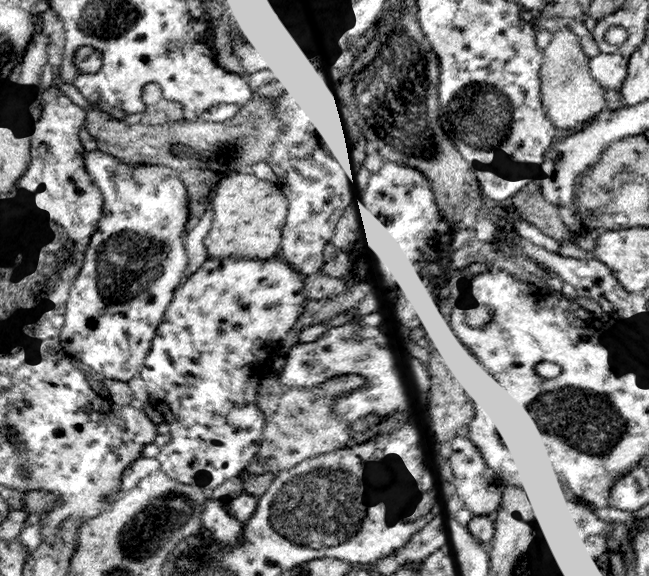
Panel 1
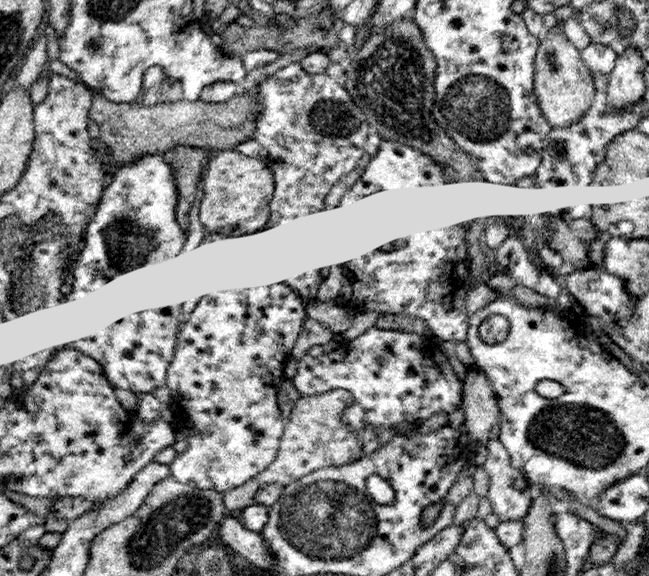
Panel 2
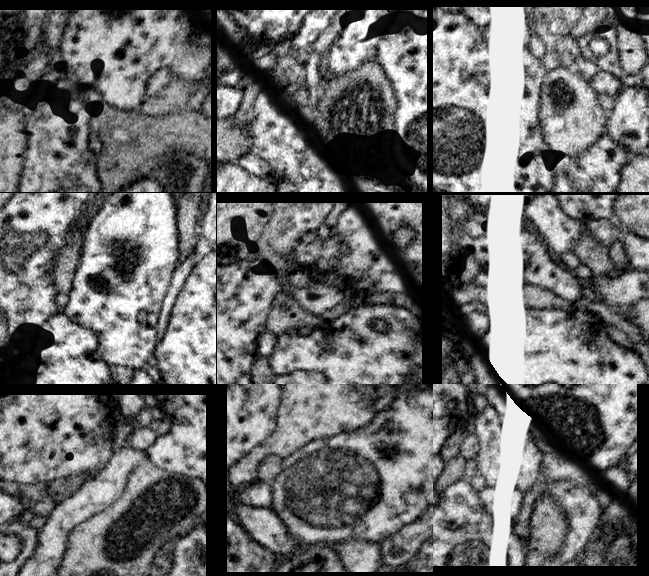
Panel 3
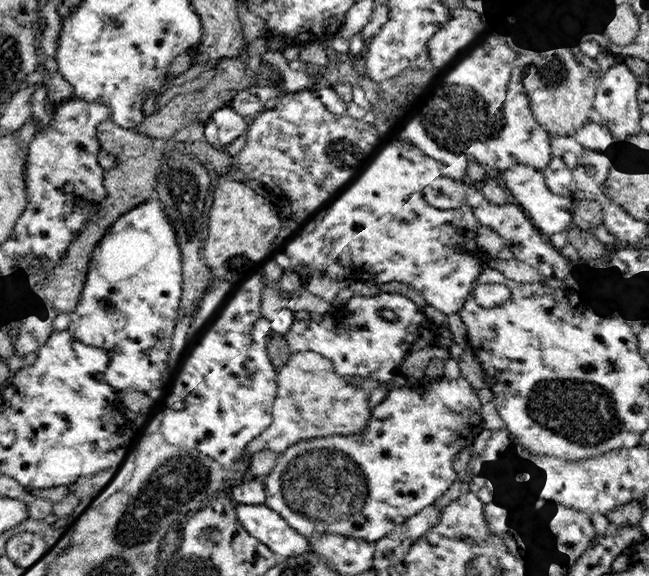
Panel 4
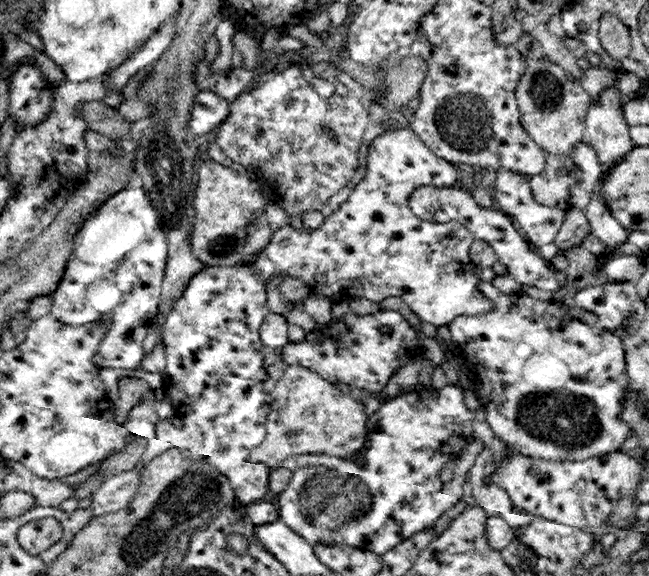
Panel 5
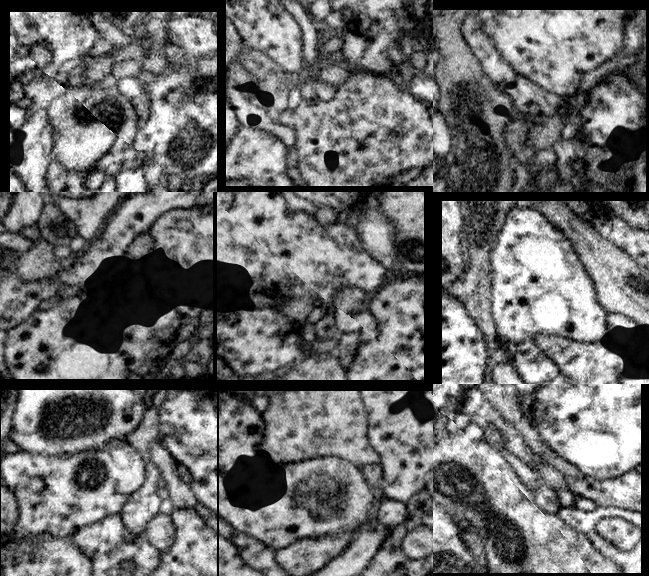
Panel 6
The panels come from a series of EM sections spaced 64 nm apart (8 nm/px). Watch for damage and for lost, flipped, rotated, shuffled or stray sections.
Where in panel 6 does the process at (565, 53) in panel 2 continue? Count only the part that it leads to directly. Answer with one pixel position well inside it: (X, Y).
(83, 123)

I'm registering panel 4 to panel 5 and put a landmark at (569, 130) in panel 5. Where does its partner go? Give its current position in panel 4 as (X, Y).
(578, 116)

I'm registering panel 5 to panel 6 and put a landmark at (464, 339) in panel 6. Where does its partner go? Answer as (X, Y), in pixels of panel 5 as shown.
(189, 322)

